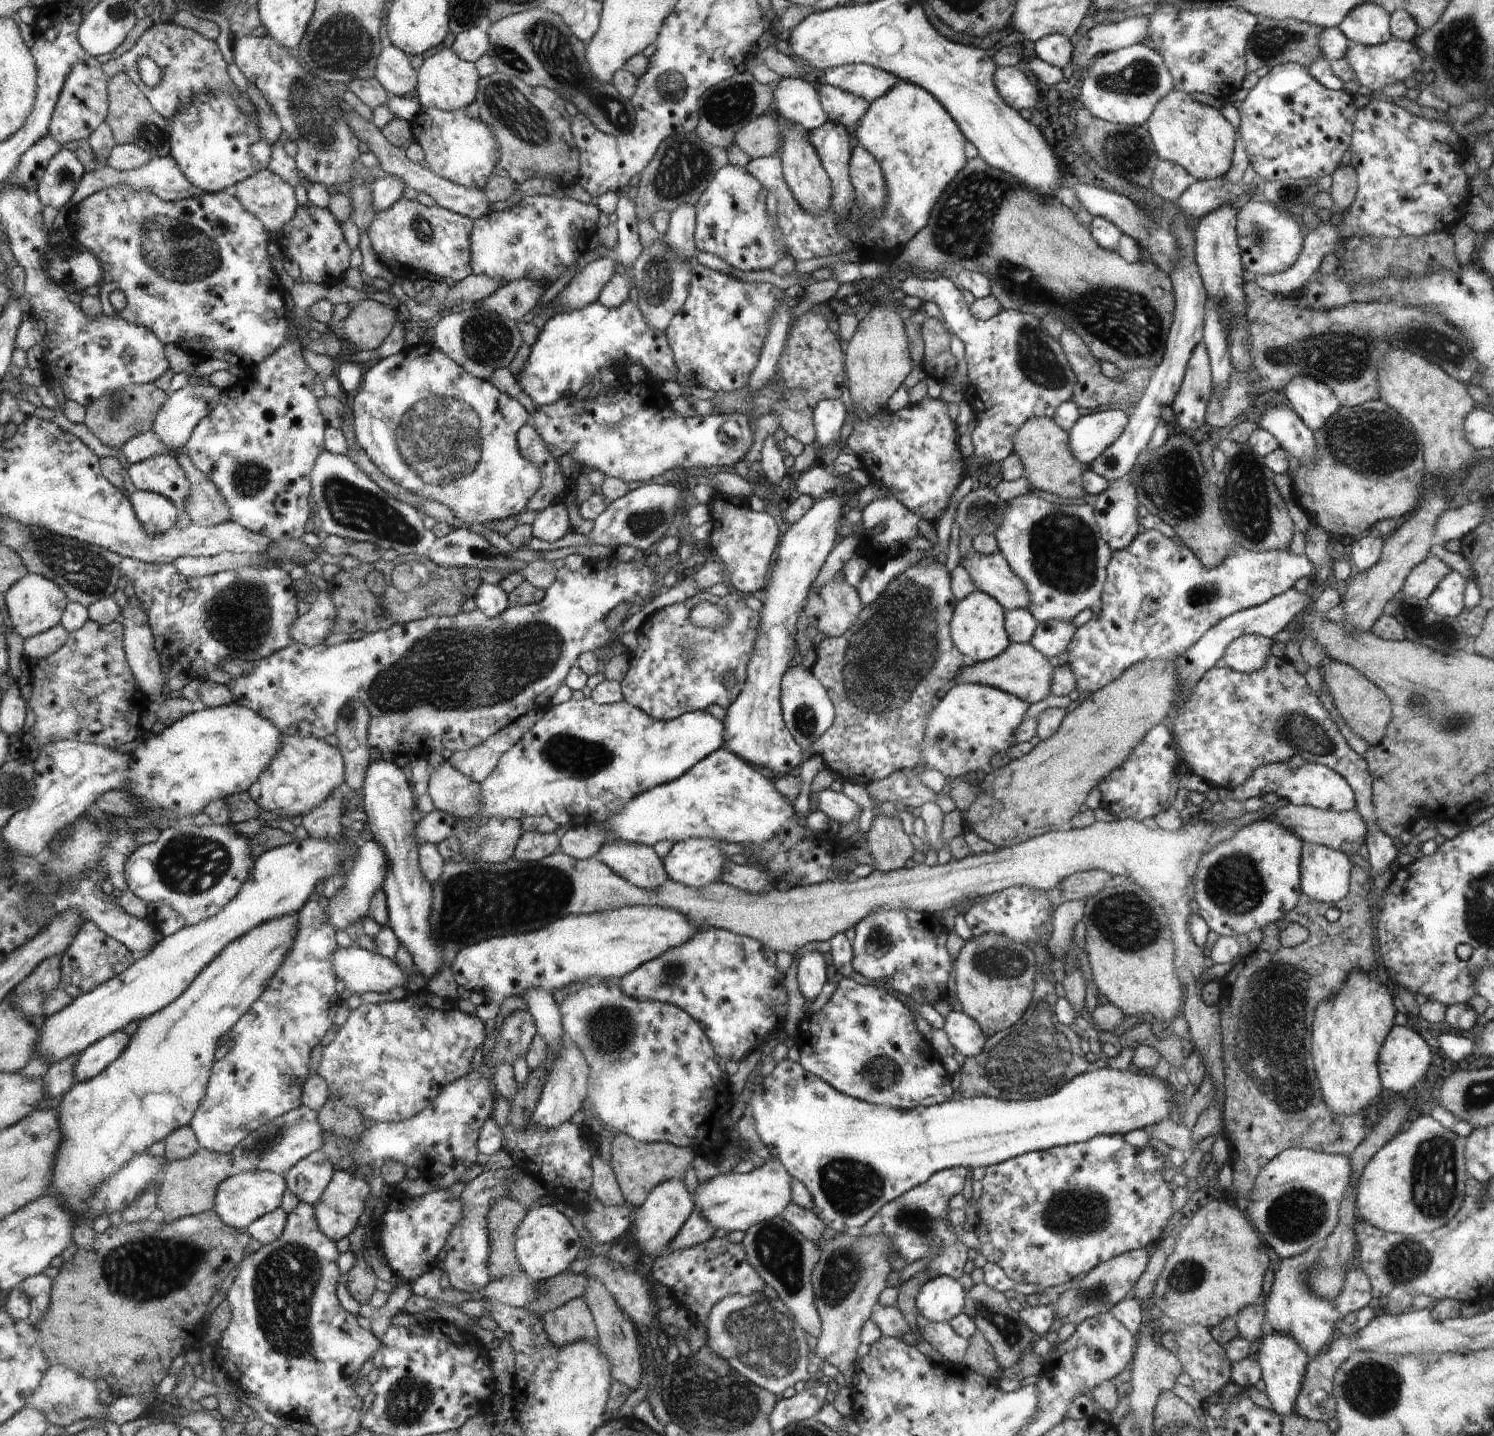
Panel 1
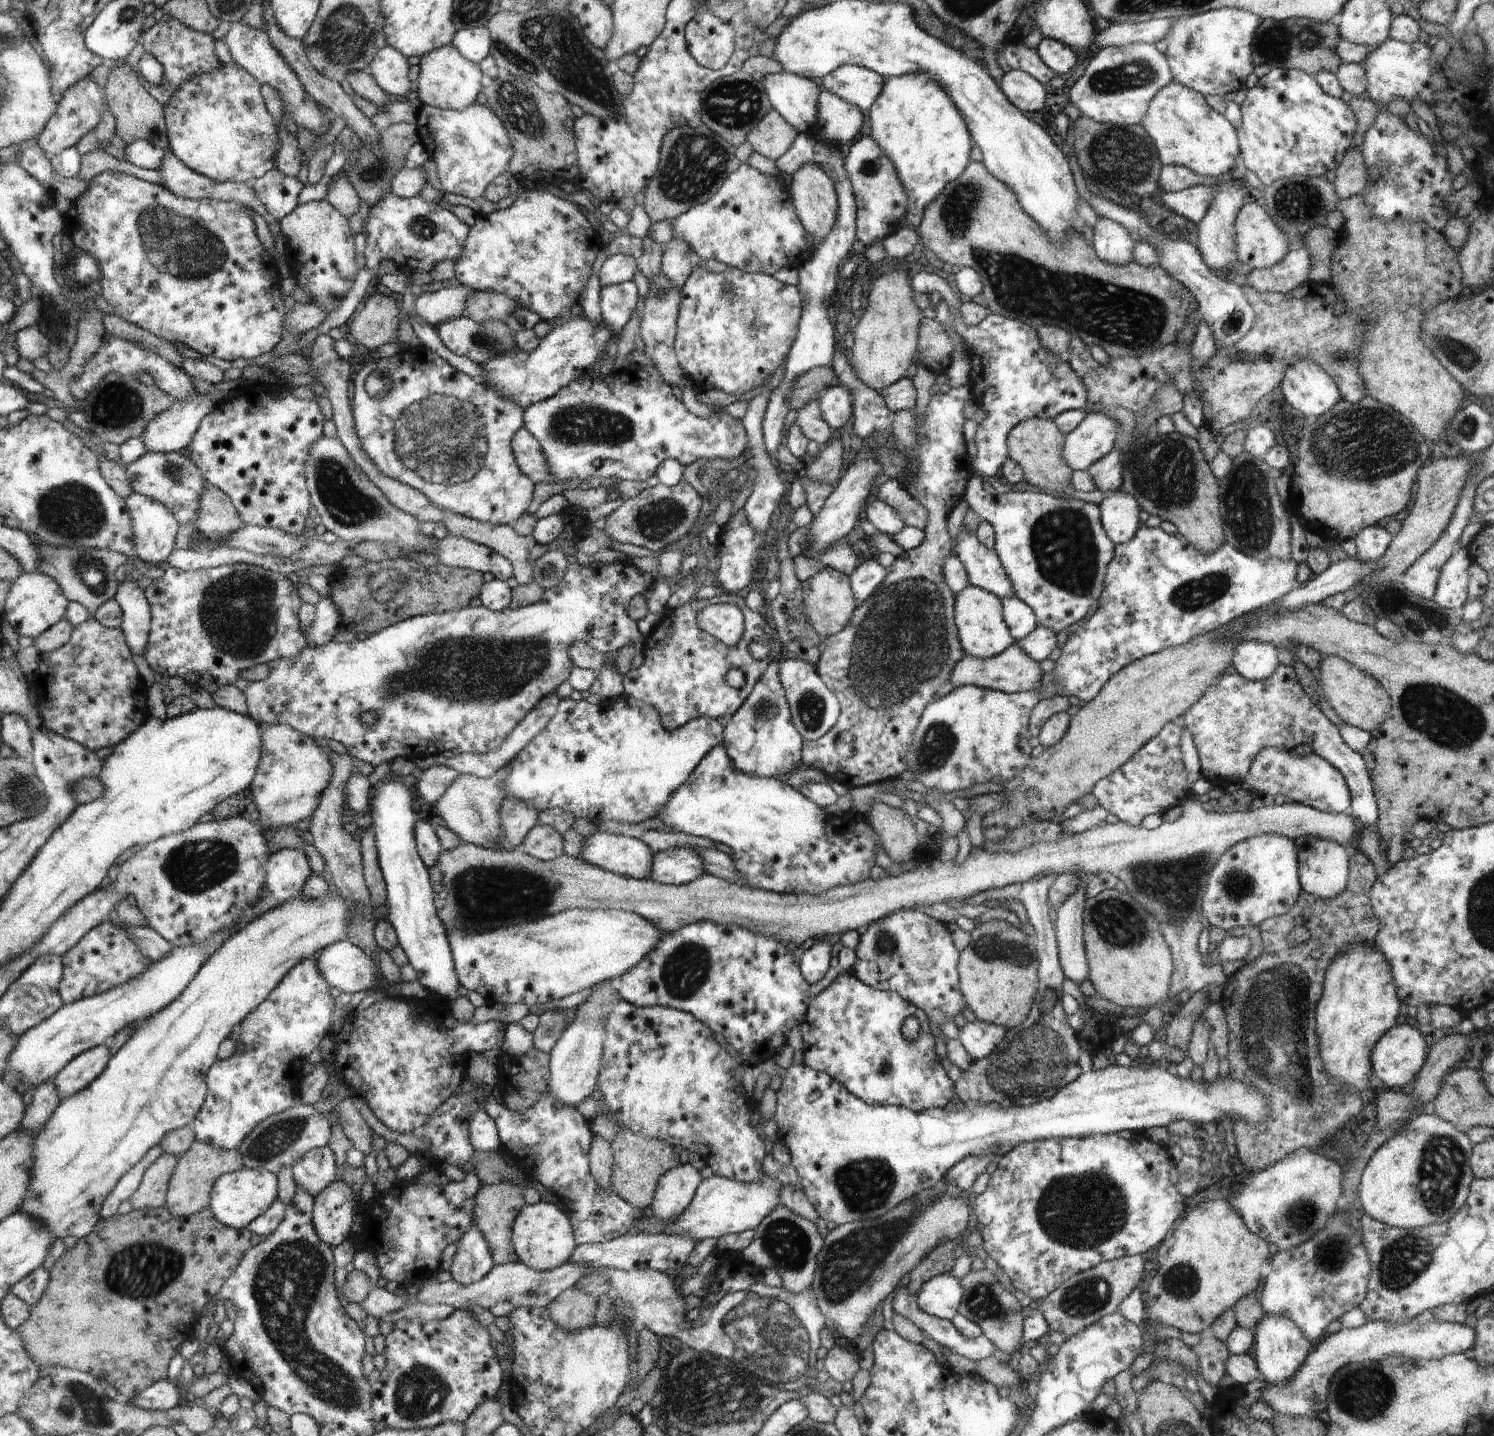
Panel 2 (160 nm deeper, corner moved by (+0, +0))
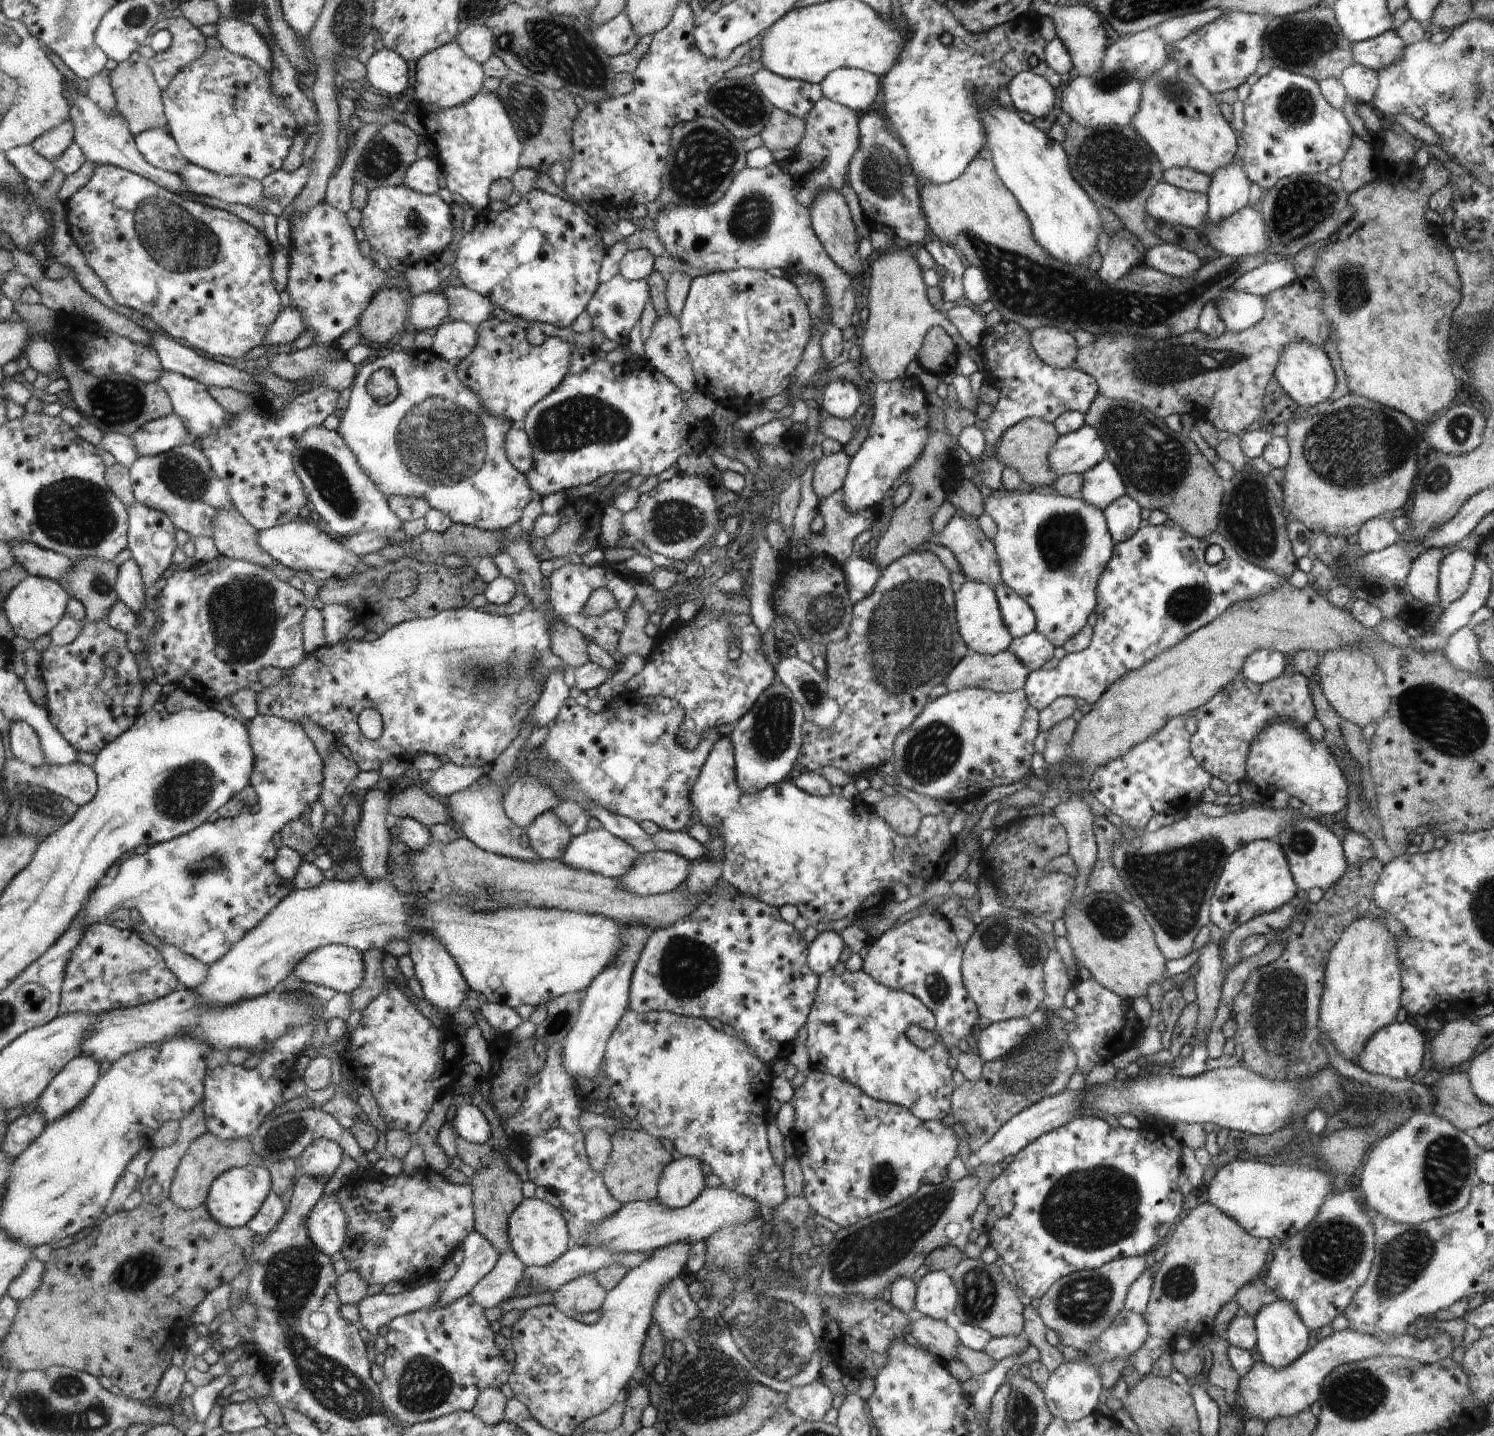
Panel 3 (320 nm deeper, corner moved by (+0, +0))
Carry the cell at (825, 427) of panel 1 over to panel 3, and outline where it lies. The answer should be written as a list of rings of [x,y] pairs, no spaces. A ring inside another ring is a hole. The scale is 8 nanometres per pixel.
[[[832,380],[830,384],[824,386],[822,397],[822,405],[819,409],[840,420],[850,418],[860,406],[860,394],[852,381]]]

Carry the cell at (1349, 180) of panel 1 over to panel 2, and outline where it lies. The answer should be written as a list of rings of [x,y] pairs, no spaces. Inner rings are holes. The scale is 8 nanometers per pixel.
[[[1355,146],[1346,151],[1335,170],[1334,186],[1340,199],[1362,194],[1367,186],[1367,166],[1363,154]]]

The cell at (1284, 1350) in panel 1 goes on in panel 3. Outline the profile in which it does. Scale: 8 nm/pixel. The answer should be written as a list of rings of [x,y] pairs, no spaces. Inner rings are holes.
[[[1270,1299],[1266,1302],[1262,1310],[1255,1316],[1255,1332],[1256,1346],[1262,1356],[1262,1362],[1276,1370],[1290,1366],[1294,1360],[1303,1356],[1313,1343],[1313,1333],[1306,1328],[1298,1312],[1286,1300]]]

